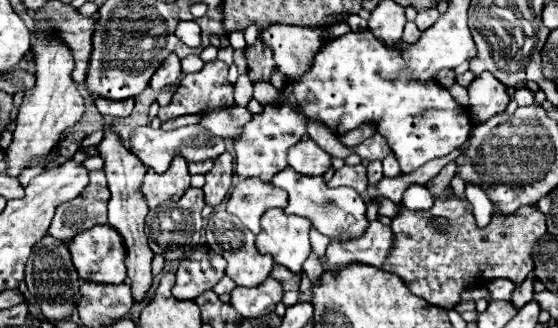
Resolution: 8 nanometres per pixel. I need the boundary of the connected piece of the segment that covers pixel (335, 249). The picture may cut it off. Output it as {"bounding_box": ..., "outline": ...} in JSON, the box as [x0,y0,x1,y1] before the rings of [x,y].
{"bounding_box":[323,222,393,272],"outline":[[[371,222],[365,236],[357,240],[333,240],[327,246],[325,258],[327,262],[323,264],[325,272],[339,272],[349,264],[367,264],[381,268],[391,246],[393,246],[393,230],[381,222]]]}

